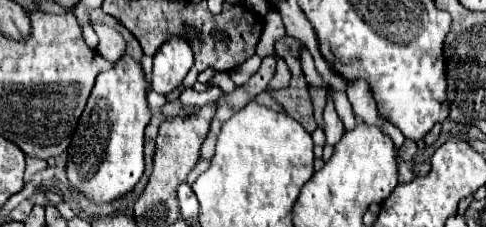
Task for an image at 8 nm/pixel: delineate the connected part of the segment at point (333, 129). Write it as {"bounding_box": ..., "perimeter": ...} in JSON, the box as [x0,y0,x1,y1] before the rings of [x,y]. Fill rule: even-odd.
{"bounding_box":[324,98,344,146],"perimeter":[[[332,98],[328,100],[328,104],[324,108],[324,132],[326,132],[326,144],[330,144],[330,146],[338,144],[338,140],[344,134],[344,124],[340,122],[340,118],[338,118],[338,114],[334,110]]]}

